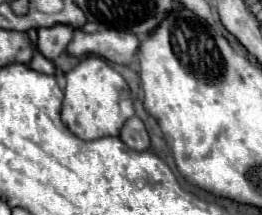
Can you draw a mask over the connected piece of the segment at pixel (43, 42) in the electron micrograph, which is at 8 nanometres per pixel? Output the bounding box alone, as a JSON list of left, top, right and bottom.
[37,25,73,61]

